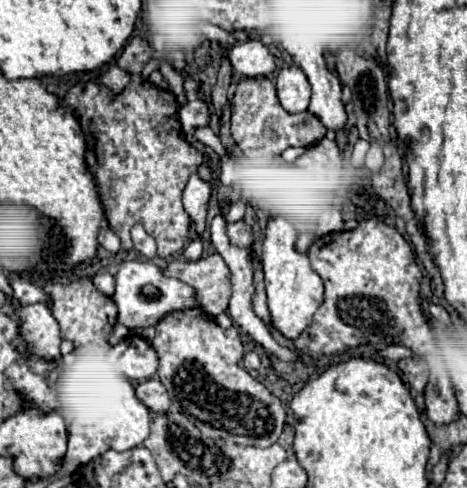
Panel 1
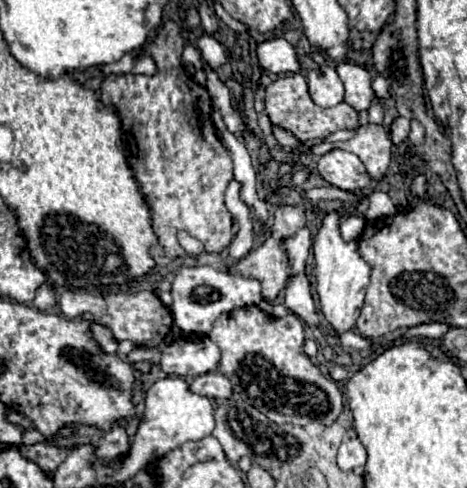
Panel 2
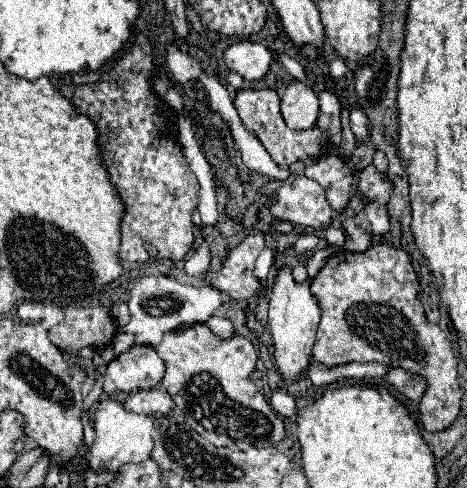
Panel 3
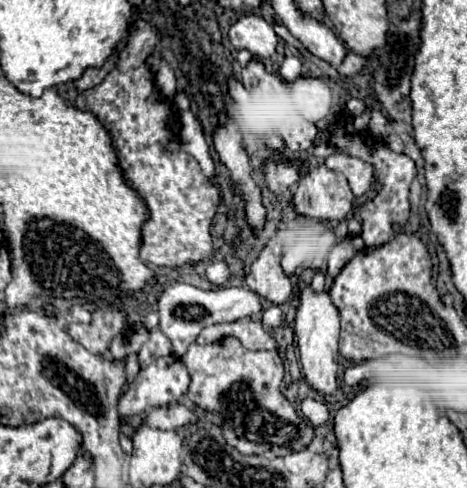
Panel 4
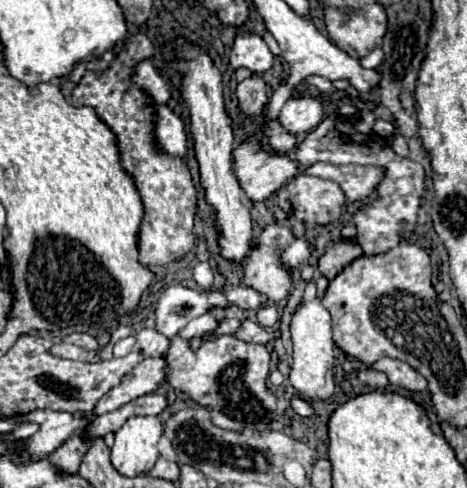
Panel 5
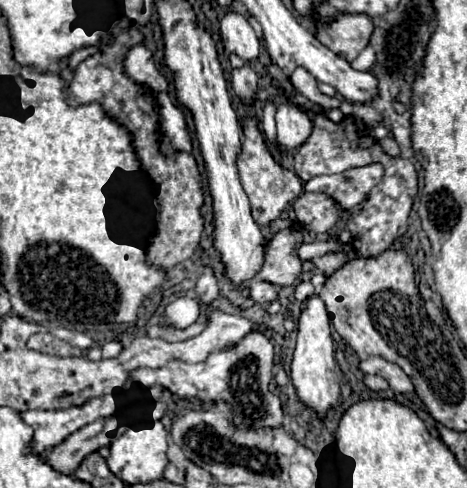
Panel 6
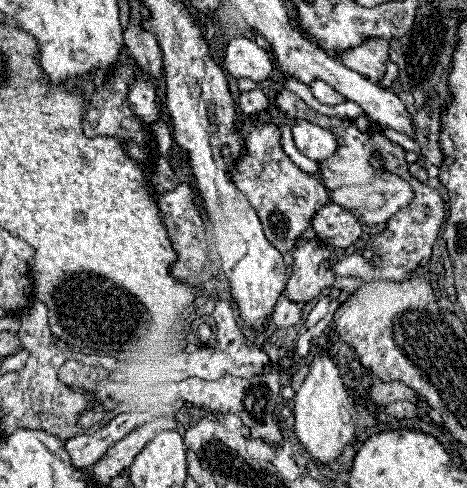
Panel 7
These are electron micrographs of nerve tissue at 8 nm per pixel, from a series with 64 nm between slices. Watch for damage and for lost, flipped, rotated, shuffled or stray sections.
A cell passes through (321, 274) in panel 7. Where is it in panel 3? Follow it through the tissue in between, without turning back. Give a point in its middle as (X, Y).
(236, 277)

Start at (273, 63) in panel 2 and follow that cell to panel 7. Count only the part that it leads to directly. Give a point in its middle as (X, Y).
(242, 58)

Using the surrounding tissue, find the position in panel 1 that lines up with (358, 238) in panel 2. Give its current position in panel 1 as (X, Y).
(306, 255)

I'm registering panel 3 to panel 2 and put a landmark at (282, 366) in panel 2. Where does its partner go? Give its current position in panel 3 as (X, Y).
(228, 390)

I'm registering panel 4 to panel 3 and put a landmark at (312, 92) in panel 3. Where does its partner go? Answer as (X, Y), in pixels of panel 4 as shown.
(326, 81)

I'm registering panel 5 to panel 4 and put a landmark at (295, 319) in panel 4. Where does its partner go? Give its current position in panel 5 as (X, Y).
(290, 318)

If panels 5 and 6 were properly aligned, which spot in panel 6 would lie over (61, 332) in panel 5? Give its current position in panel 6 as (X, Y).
(48, 322)

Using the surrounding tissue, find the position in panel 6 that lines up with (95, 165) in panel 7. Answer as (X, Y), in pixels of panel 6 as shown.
(82, 133)

